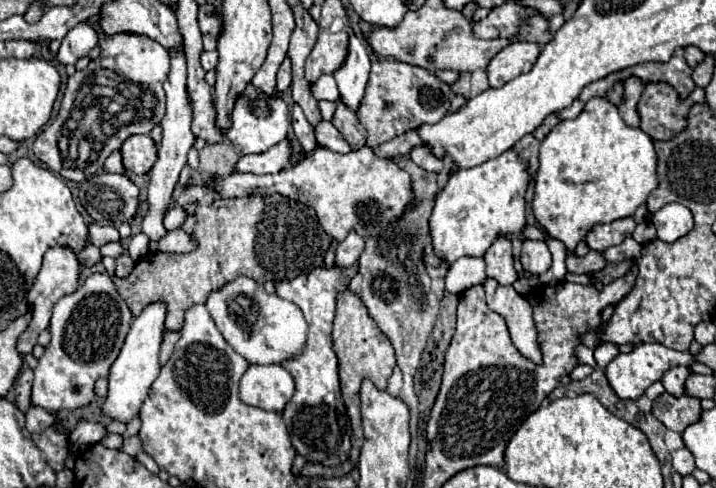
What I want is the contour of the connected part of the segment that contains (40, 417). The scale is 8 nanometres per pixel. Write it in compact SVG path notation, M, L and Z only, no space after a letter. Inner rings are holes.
M29 406L29 410L25 412L25 428L29 432L43 432L45 428L53 426L55 424L55 414L53 412L47 412L45 408L39 408L39 406Z

